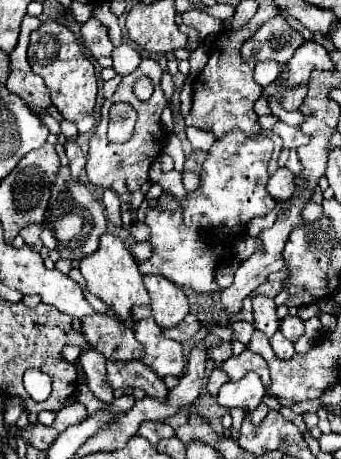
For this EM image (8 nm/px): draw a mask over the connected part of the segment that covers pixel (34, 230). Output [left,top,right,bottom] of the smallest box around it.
[20,224,42,252]

